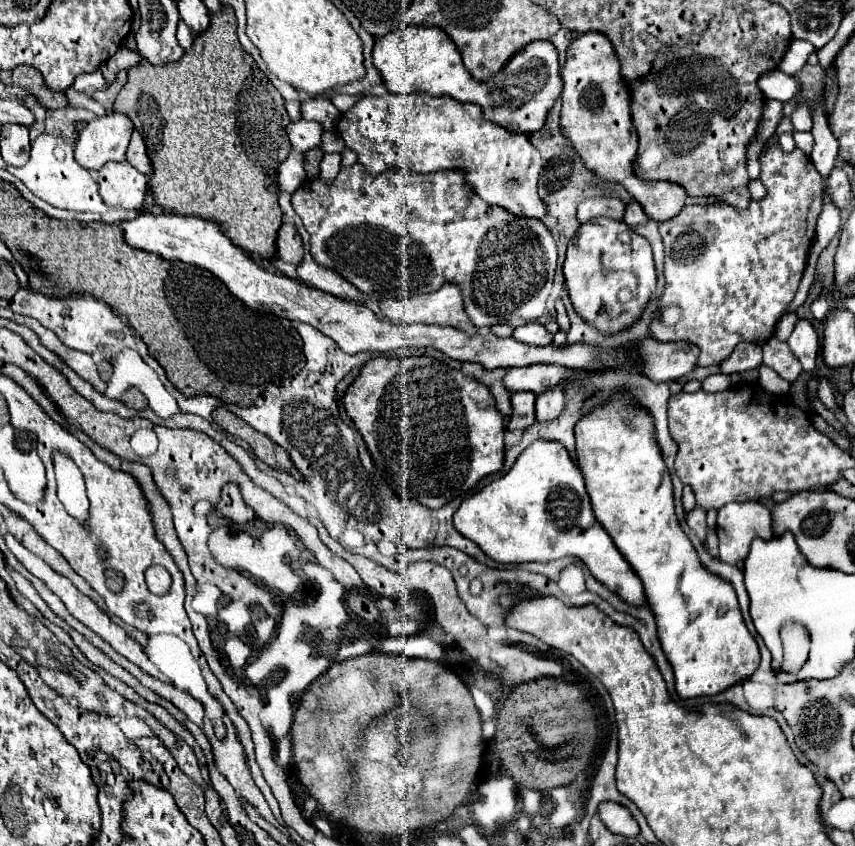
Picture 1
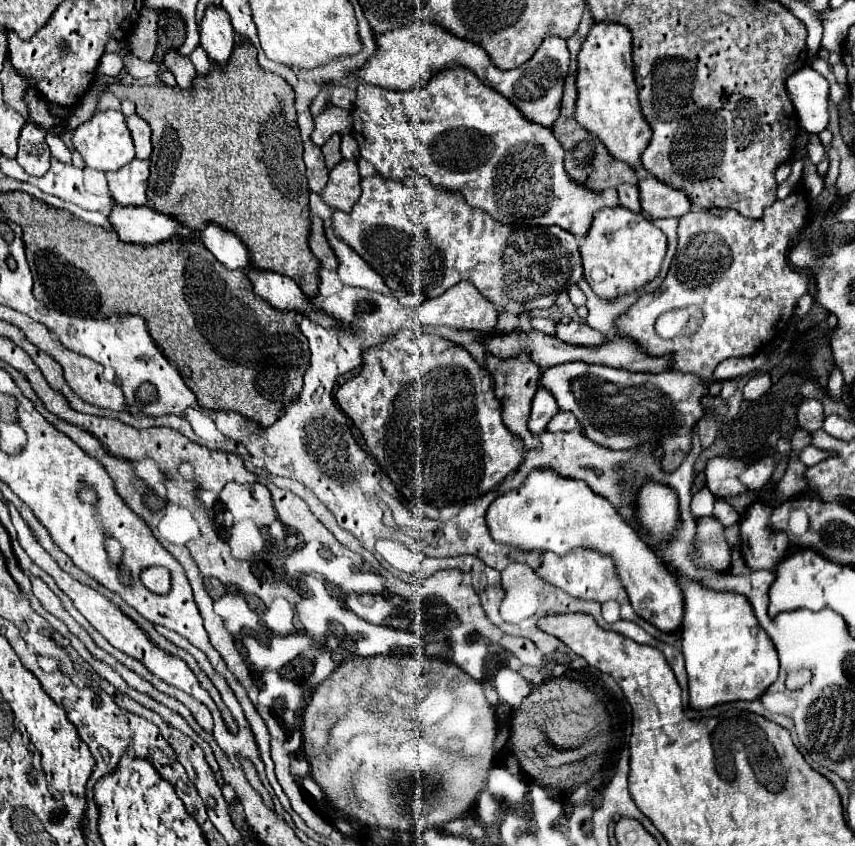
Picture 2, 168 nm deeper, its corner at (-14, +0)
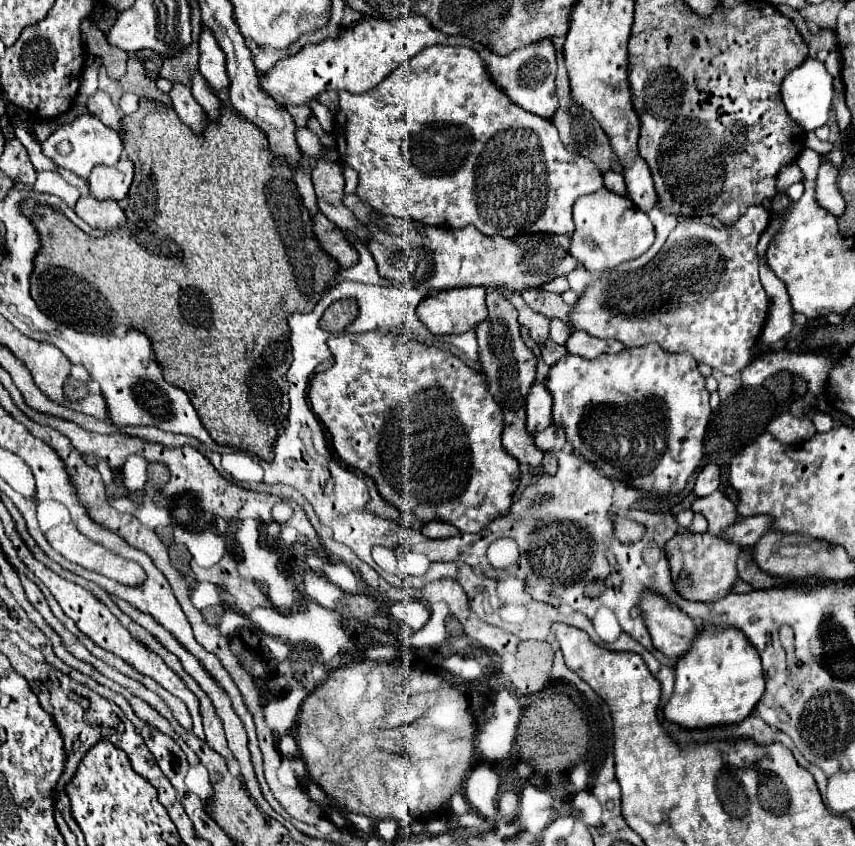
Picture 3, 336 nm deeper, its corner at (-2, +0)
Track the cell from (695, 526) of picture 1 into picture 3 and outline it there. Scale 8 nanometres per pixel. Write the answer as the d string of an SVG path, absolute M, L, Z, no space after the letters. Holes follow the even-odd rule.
M678 533L674 535L666 547L666 557L668 557L668 565L670 565L670 575L672 575L672 583L674 589L688 601L704 601L704 603L712 603L718 601L726 595L730 595L738 573L736 573L736 559L740 549L734 547L732 543L724 543L718 537L710 535L710 533Z

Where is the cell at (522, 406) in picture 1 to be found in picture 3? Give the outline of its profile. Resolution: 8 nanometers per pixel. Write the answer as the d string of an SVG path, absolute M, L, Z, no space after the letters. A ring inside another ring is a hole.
M534 383L528 399L526 399L526 413L528 413L528 423L526 429L528 433L538 433L544 431L548 425L552 425L552 399L550 391L546 391L544 383Z

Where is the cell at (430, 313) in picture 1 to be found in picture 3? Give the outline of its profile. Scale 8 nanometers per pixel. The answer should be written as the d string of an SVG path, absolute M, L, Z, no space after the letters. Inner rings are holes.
M454 287L454 289L444 289L438 295L426 297L418 305L418 317L420 317L420 321L432 333L438 333L438 335L466 333L466 331L478 327L488 317L484 295L486 295L484 287Z

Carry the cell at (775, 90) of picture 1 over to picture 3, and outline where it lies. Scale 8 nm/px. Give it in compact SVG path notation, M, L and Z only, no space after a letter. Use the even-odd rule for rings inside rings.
M818 59L804 61L798 69L794 69L782 83L782 99L790 113L790 117L804 127L804 131L814 131L822 127L828 121L830 109L832 109L832 75L826 71L824 63Z

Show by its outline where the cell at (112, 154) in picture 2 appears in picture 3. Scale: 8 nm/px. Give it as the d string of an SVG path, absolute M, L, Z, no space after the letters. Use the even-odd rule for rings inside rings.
M80 115L76 121L60 125L44 143L42 143L42 153L52 159L58 167L68 169L76 173L78 177L88 177L90 171L96 165L114 165L120 159L122 153L122 141L120 135L106 127L98 117L94 115Z

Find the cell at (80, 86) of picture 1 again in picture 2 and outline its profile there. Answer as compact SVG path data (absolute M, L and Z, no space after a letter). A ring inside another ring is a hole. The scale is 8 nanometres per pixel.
M104 53L100 59L100 67L98 67L98 75L106 75L106 77L116 77L122 71L122 59L118 53Z

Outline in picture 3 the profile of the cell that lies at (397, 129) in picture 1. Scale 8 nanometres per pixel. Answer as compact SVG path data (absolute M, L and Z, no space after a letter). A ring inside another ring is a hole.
M436 45L420 51L414 59L408 59L402 67L392 71L380 85L366 93L350 93L340 91L340 111L334 117L334 139L336 149L340 153L342 163L354 167L360 175L356 195L360 201L372 209L376 209L382 215L394 215L394 217L410 217L416 221L422 221L424 225L438 225L438 227L450 227L450 229L462 229L466 225L474 225L484 235L502 235L502 237L516 237L522 233L562 233L572 235L572 205L578 197L602 189L602 173L598 171L596 163L590 159L584 159L578 153L568 151L560 137L558 129L550 119L532 115L518 105L514 105L506 93L492 81L492 77L486 71L486 65L482 63L482 57L472 47L450 47L450 45Z

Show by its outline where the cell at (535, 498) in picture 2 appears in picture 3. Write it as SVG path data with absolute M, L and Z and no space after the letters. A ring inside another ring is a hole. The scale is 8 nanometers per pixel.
M644 593L640 609L652 635L652 643L660 653L680 659L688 647L692 647L692 641L698 635L698 627L674 603L656 593Z

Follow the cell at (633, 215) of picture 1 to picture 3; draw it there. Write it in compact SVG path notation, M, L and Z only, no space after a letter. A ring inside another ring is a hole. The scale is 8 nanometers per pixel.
M606 171L604 173L604 185L618 193L618 195L626 195L626 185L624 185L624 177L620 173L614 173L614 171Z

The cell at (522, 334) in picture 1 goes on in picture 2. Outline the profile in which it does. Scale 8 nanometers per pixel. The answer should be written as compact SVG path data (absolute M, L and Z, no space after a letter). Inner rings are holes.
M572 321L570 325L556 323L556 333L558 339L562 339L568 345L600 345L606 341L606 337L594 329L590 329L582 321Z

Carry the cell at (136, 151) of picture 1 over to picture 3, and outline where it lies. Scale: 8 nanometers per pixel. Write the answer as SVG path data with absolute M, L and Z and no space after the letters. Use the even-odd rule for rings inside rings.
M96 91L92 97L88 97L88 111L92 115L96 115L104 125L120 131L120 119L122 113L114 107L114 103L110 101L110 95L104 91Z

